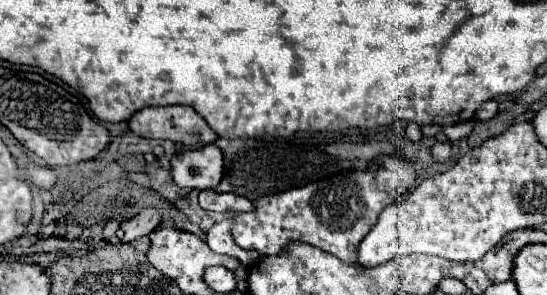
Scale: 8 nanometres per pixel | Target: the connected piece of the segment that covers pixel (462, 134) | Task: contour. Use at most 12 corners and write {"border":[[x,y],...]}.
{"border":[[477,118],[443,127],[453,142],[467,137],[479,122]]}

